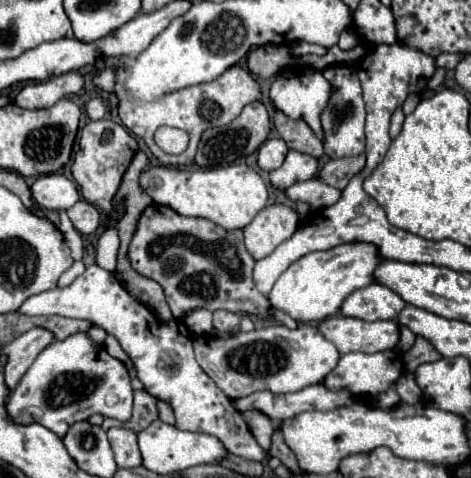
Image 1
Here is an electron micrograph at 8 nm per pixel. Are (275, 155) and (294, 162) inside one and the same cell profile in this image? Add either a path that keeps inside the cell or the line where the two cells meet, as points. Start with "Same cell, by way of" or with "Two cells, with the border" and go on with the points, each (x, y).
Two cells, with the border (266, 174), (268, 172), (274, 171), (275, 169), (278, 169), (285, 162), (285, 157), (287, 157), (287, 153), (290, 150)

